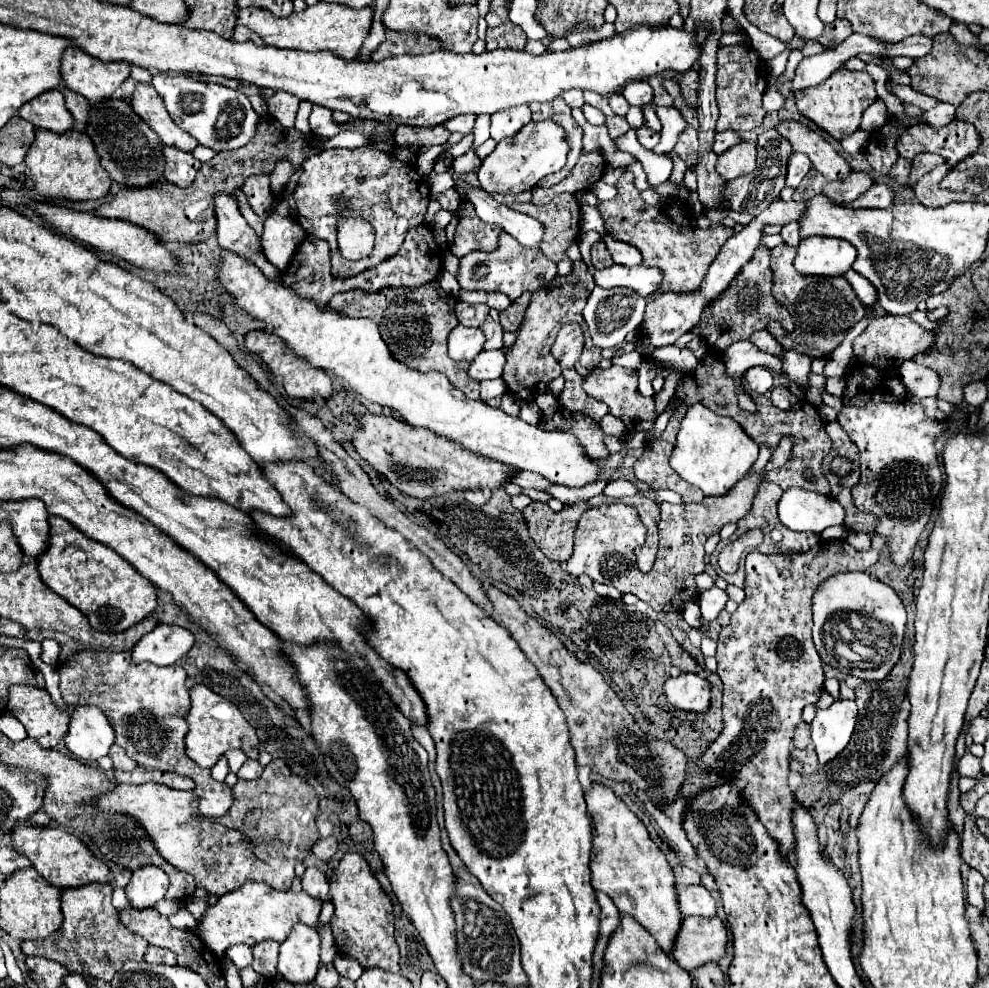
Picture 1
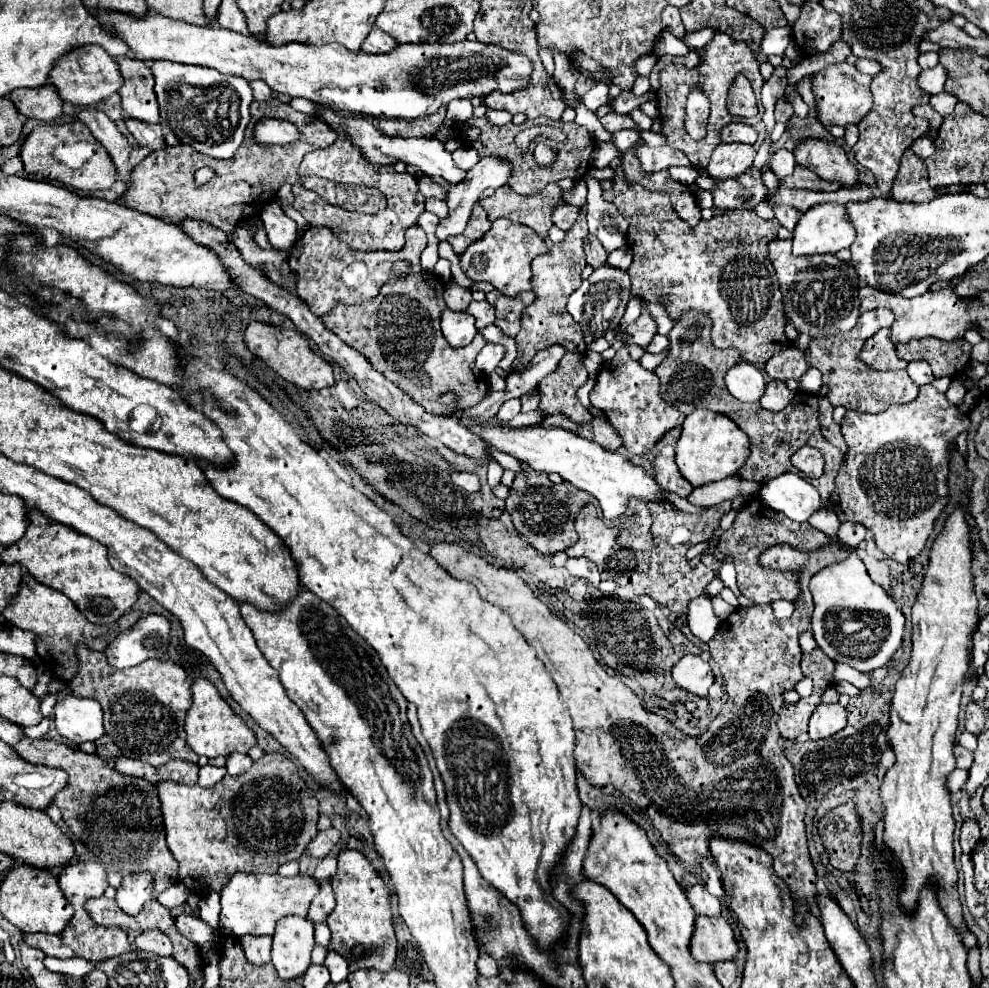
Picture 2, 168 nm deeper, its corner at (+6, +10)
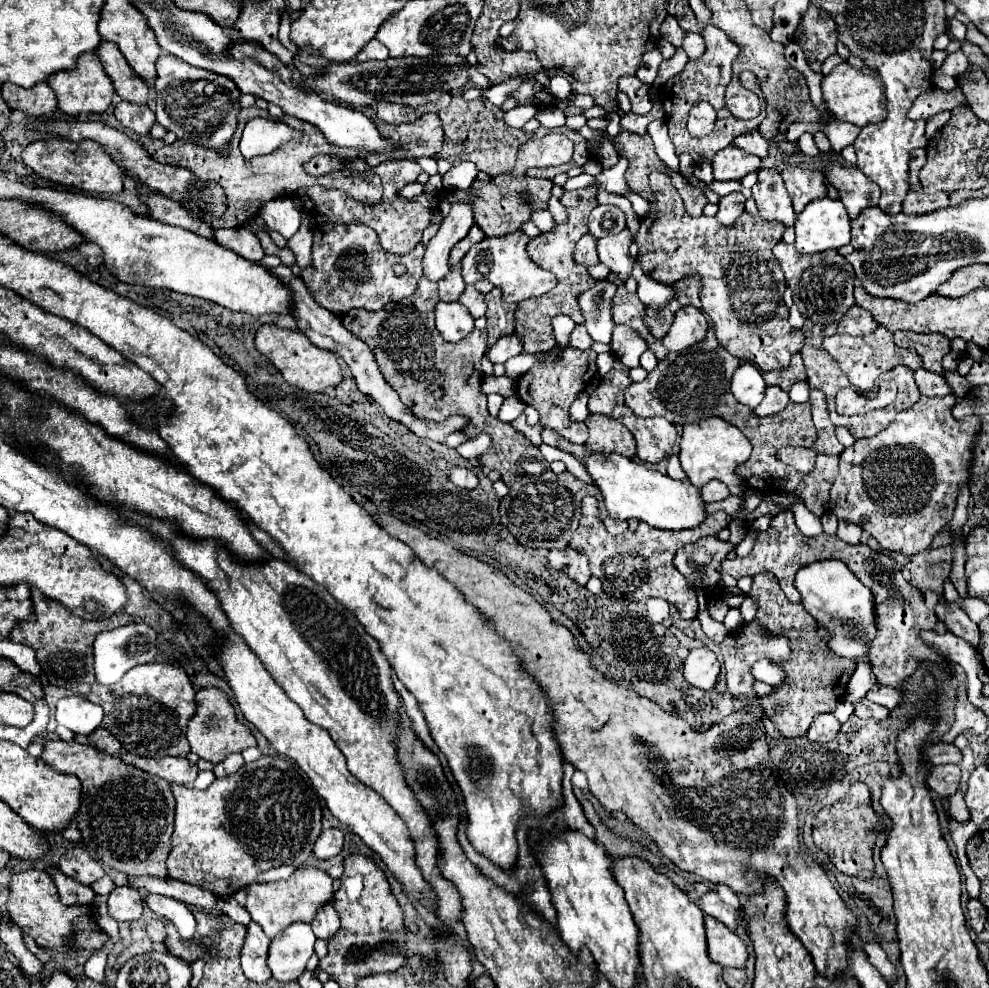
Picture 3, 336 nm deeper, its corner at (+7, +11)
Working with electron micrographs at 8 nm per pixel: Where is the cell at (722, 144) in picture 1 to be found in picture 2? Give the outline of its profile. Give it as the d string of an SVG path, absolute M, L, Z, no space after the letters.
M729 123L725 125L725 129L721 129L721 141L723 143L755 143L757 141L757 133L753 127L745 125L745 123Z

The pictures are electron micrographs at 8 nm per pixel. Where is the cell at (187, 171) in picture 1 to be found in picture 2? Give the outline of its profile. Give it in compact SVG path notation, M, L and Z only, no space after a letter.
M127 119L127 129L137 139L139 145L149 147L151 151L157 151L157 149L165 149L167 147L167 143L163 139L161 125L149 125L149 123L143 123L143 121Z

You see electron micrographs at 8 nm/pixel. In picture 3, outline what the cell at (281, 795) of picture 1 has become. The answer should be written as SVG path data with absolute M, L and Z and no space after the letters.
M262 756L256 762L244 764L240 772L214 780L206 790L172 784L172 794L176 798L176 828L172 834L172 852L166 860L168 872L176 880L210 890L216 898L234 896L242 886L252 884L258 872L282 864L294 868L302 866L312 854L314 842L322 830L322 808L316 792L292 762L276 756Z

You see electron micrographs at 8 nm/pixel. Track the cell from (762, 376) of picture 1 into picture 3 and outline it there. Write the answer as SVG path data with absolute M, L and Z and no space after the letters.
M742 364L732 376L732 394L740 404L756 408L766 392L766 382L762 372L752 364Z

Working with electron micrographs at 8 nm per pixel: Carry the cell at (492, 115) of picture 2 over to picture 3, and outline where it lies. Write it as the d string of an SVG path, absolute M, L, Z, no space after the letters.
M518 106L510 112L506 112L504 120L508 126L514 126L514 128L522 128L530 118L534 118L536 114L536 108L534 106Z

